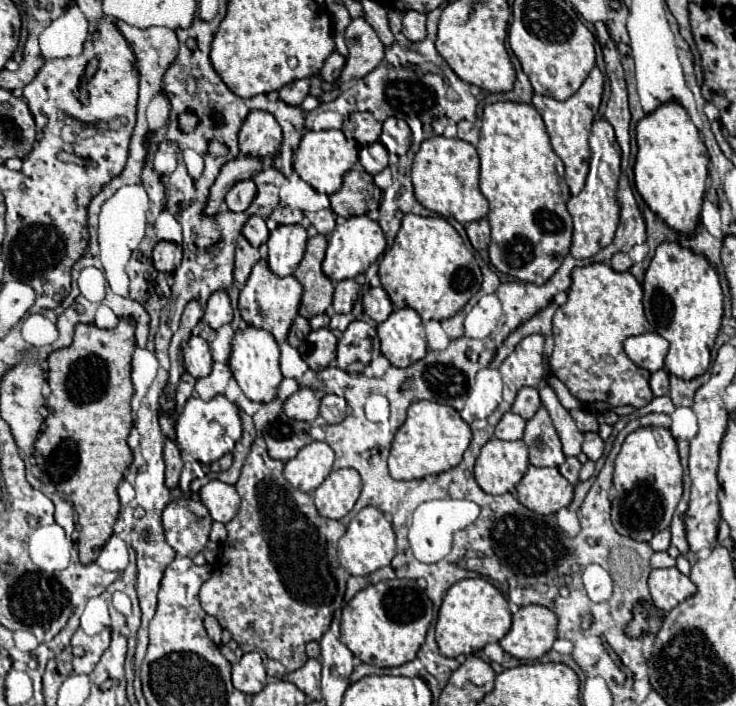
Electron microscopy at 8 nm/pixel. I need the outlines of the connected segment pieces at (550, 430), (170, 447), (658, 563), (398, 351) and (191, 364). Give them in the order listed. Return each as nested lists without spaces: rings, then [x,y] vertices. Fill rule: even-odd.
[[[543,407],[527,421],[523,441],[529,449],[529,463],[535,467],[559,467],[565,461],[559,435]]]
[[[171,439],[165,441],[163,453],[165,453],[165,485],[167,485],[167,489],[173,489],[173,487],[177,487],[179,473],[183,469],[181,453],[179,453],[179,447]]]
[[[667,551],[653,553],[653,557],[651,557],[651,567],[653,567],[653,569],[659,569],[659,567],[675,567],[675,559],[673,559]]]
[[[411,307],[395,309],[389,315],[389,319],[385,319],[381,323],[381,327],[377,325],[377,333],[379,333],[379,329],[381,329],[381,353],[391,361],[393,367],[409,367],[415,361],[419,361],[421,357],[425,357],[425,353],[427,353],[425,325],[423,325],[421,317]]]
[[[191,337],[187,347],[183,349],[183,359],[185,359],[185,369],[187,373],[191,373],[195,379],[199,377],[207,377],[211,373],[211,351],[209,351],[209,343],[201,337]]]

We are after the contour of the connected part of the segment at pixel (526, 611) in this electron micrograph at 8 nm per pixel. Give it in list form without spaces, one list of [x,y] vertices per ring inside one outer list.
[[[525,605],[513,615],[509,633],[499,645],[513,657],[533,661],[543,657],[557,639],[557,617],[543,605]]]

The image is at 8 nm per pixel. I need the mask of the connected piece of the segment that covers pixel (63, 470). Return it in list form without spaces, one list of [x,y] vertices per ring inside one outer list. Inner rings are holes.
[[[121,317],[119,325],[113,329],[99,329],[95,325],[79,323],[75,327],[73,343],[65,349],[57,349],[49,355],[49,387],[51,395],[47,399],[47,419],[45,431],[35,441],[35,455],[41,455],[45,461],[45,473],[53,487],[67,495],[67,501],[73,503],[73,509],[79,515],[79,559],[89,565],[97,559],[101,545],[111,537],[113,523],[119,517],[119,497],[117,485],[123,479],[127,465],[133,461],[131,449],[127,445],[129,431],[133,427],[133,383],[131,383],[131,355],[135,351],[135,321],[131,317]]]

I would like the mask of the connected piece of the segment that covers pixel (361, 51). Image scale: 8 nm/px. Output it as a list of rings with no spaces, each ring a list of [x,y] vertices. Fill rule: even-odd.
[[[357,17],[349,23],[349,27],[345,31],[345,41],[347,41],[347,49],[349,49],[345,69],[343,69],[339,81],[335,81],[335,83],[322,81],[323,91],[331,91],[335,85],[365,77],[381,63],[381,59],[385,55],[385,47],[379,41],[375,29],[363,17]]]

